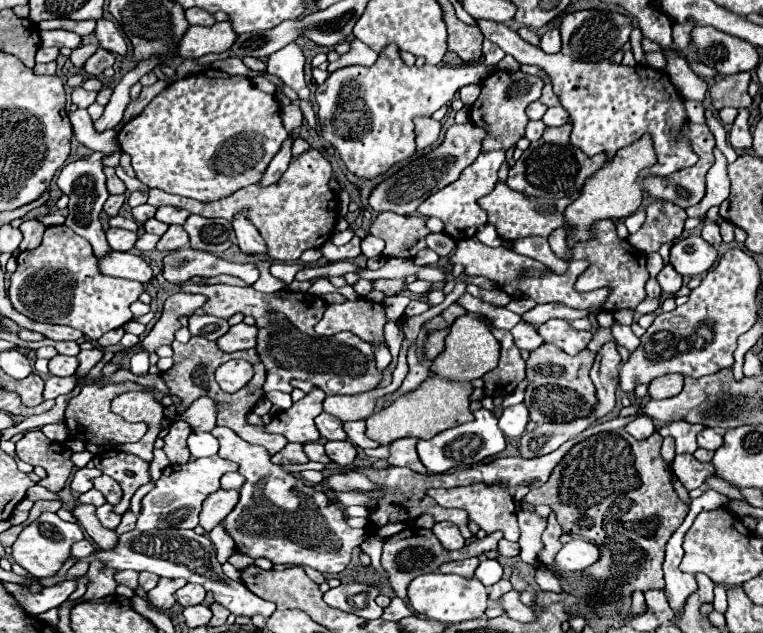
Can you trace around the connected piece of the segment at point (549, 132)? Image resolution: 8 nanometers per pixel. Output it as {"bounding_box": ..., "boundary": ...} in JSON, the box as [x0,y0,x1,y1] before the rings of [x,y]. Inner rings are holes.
{"bounding_box":[506,125,604,199],"boundary":[[[562,125],[562,127],[546,127],[544,135],[536,141],[530,143],[530,147],[520,155],[516,165],[510,169],[506,185],[512,191],[532,195],[532,197],[550,197],[550,199],[576,199],[580,195],[580,189],[584,183],[604,165],[604,157],[594,157],[588,159],[580,149],[572,147],[568,137],[570,137],[570,127],[572,125]]]}

